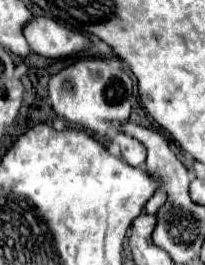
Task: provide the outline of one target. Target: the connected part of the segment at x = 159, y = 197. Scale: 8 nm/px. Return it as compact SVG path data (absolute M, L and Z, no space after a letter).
M158 189L158 193L154 193L154 197L146 203L146 213L158 213L158 209L166 203L166 191Z

